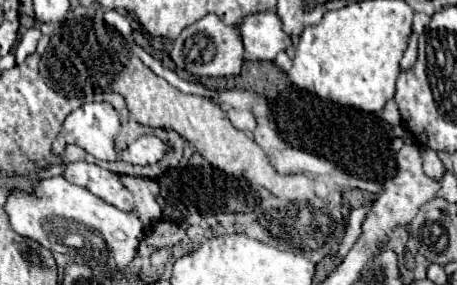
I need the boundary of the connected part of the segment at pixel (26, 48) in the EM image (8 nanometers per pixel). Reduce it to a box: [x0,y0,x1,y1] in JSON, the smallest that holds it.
[16,27,42,63]

